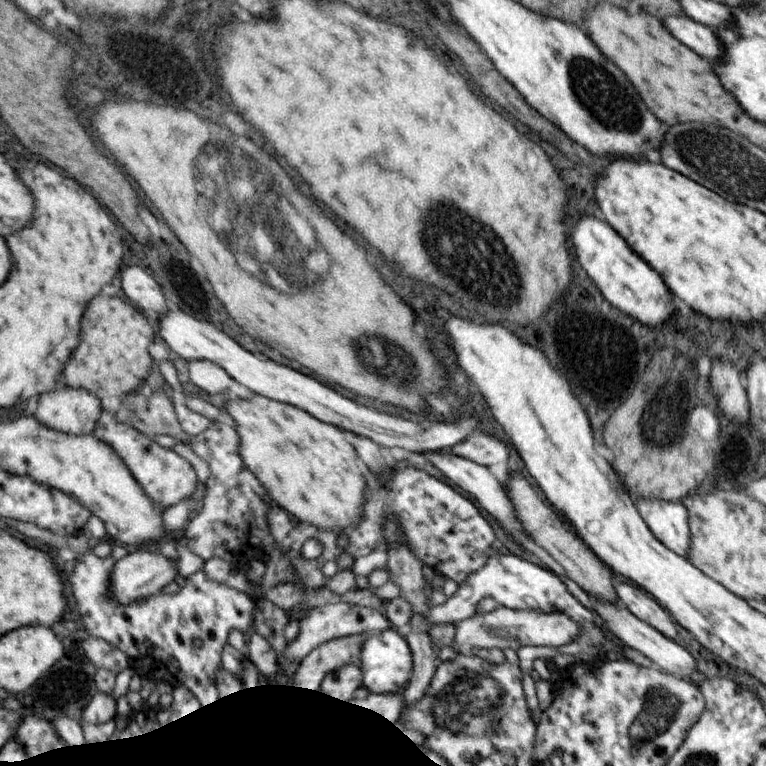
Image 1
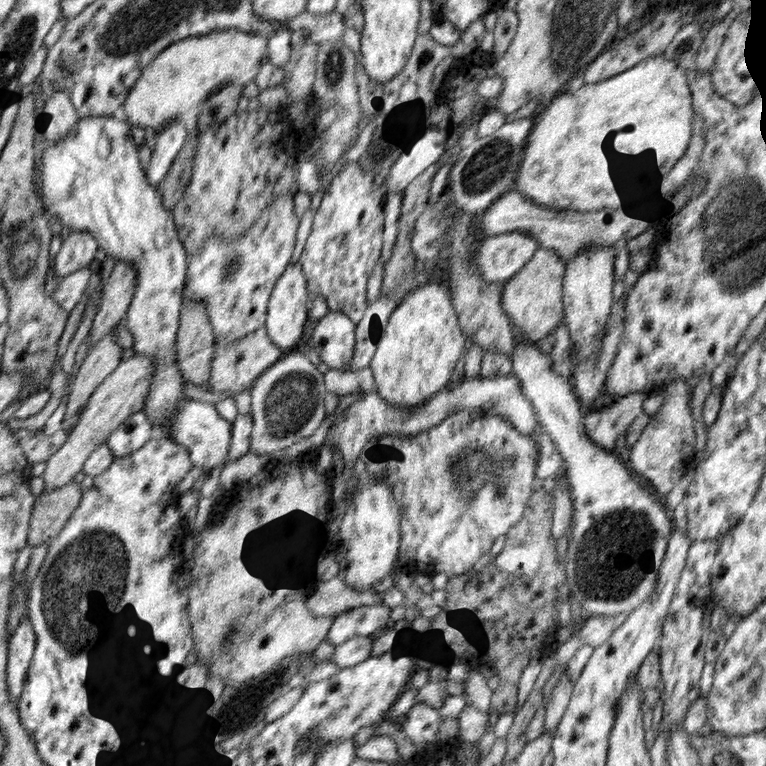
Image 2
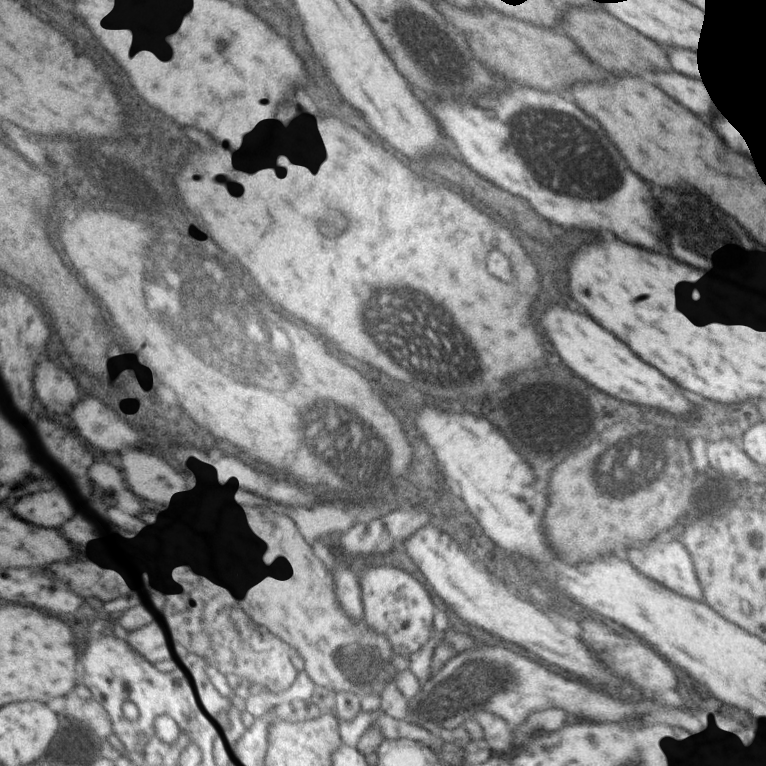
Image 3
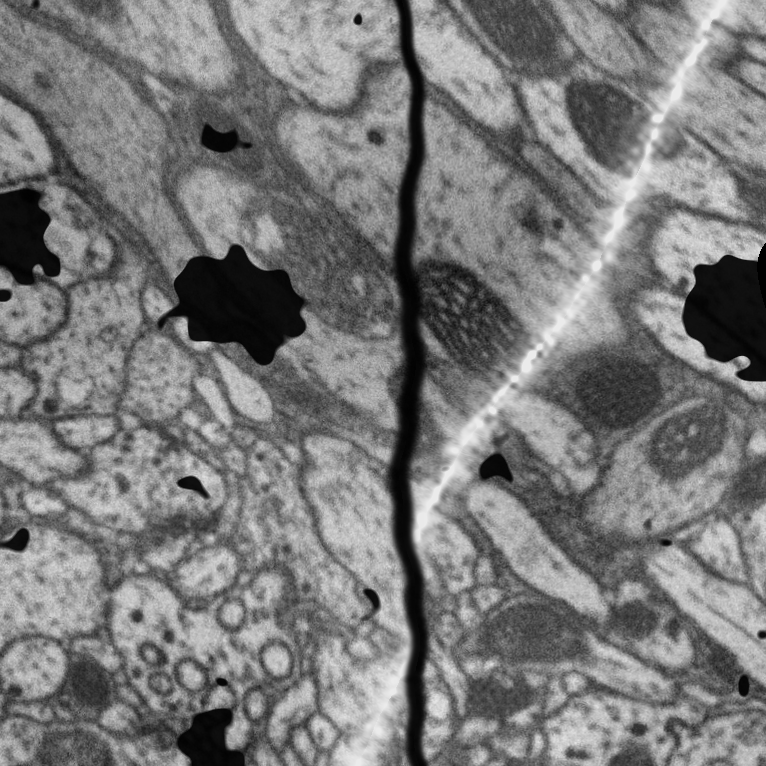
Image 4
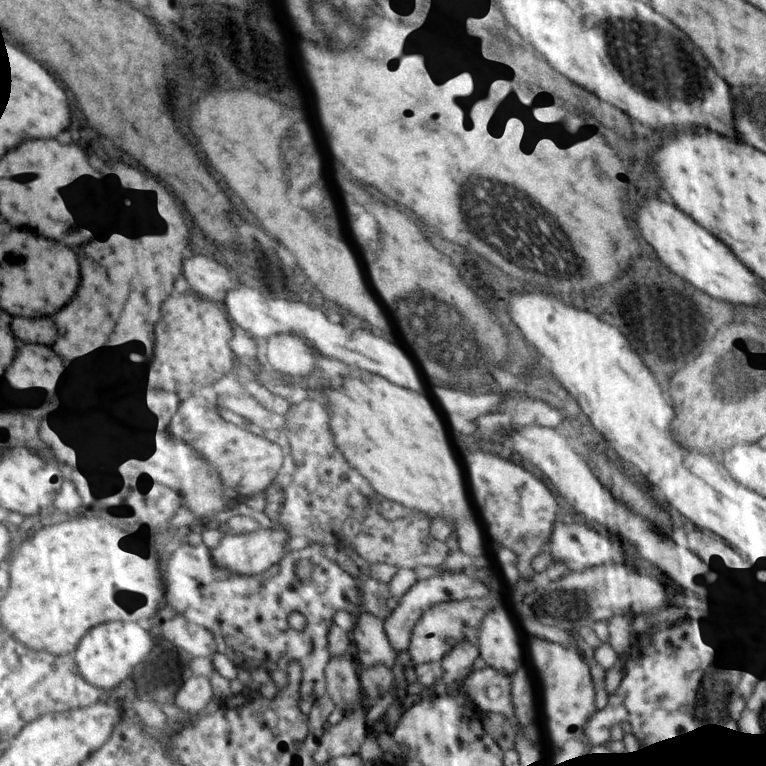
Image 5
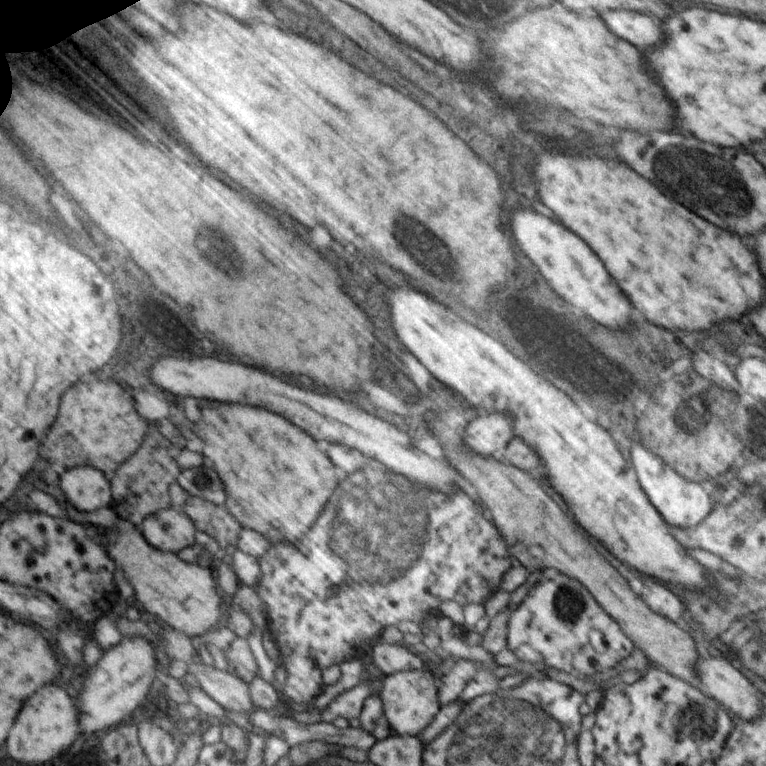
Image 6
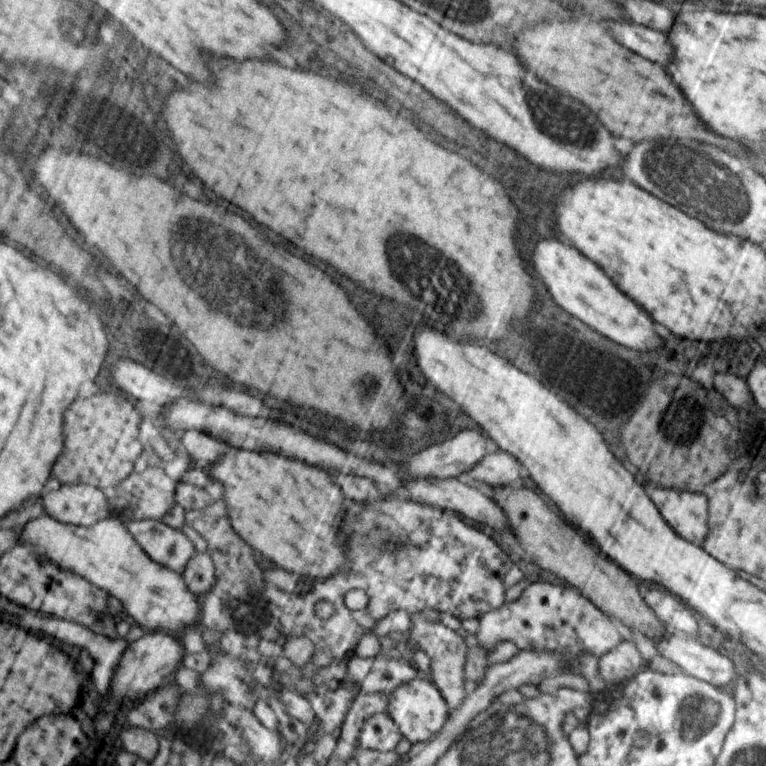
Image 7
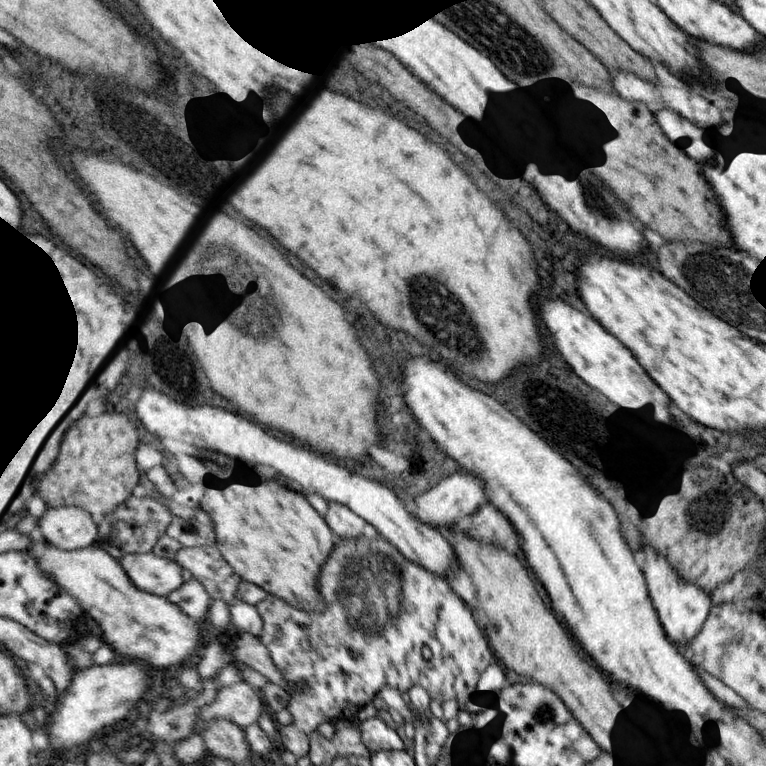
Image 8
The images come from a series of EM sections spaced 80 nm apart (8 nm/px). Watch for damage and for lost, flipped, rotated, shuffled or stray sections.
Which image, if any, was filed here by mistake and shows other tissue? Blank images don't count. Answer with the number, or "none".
2

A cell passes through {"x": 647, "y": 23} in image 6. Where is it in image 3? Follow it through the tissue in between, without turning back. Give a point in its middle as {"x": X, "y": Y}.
{"x": 694, "y": 95}

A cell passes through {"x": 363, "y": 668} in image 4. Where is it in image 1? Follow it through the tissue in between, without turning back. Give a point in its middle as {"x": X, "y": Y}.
{"x": 308, "y": 677}

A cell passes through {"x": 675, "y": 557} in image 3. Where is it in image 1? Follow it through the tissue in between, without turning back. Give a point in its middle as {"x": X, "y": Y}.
{"x": 670, "y": 524}

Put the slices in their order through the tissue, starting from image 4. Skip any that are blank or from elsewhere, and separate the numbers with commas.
4, 3, 5, 1, 7, 8, 6

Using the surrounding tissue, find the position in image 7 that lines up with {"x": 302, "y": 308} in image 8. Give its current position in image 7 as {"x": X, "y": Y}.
{"x": 280, "y": 276}

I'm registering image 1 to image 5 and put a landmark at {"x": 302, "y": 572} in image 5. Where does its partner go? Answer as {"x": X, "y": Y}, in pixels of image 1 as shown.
{"x": 208, "y": 595}

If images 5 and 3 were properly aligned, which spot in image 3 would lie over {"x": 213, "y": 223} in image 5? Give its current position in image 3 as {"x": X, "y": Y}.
{"x": 73, "y": 330}

